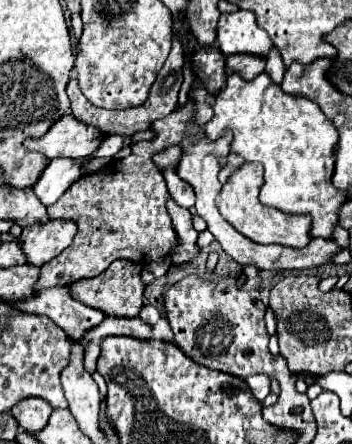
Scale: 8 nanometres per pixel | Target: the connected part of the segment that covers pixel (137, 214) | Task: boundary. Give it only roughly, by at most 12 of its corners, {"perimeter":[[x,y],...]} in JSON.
{"perimeter":[[189,96],[127,158],[81,176],[49,218],[73,244],[37,290],[99,276],[119,258],[169,258],[179,238],[153,154],[195,122]]}

